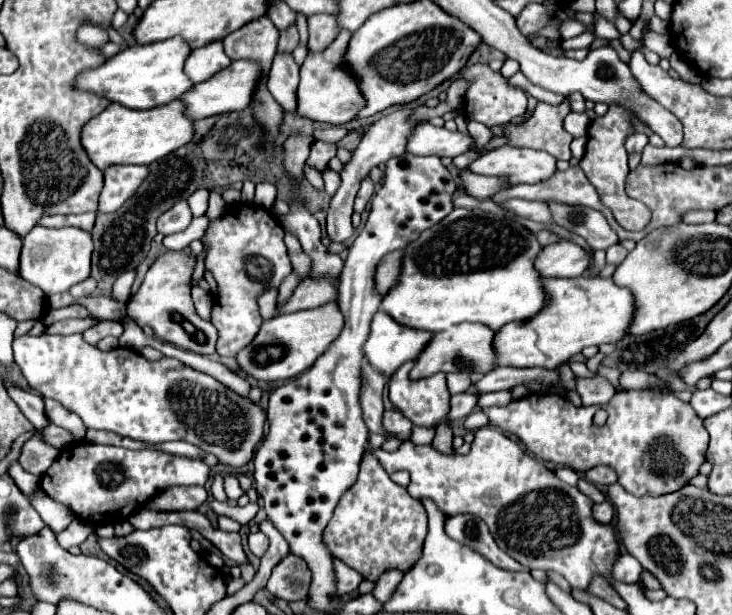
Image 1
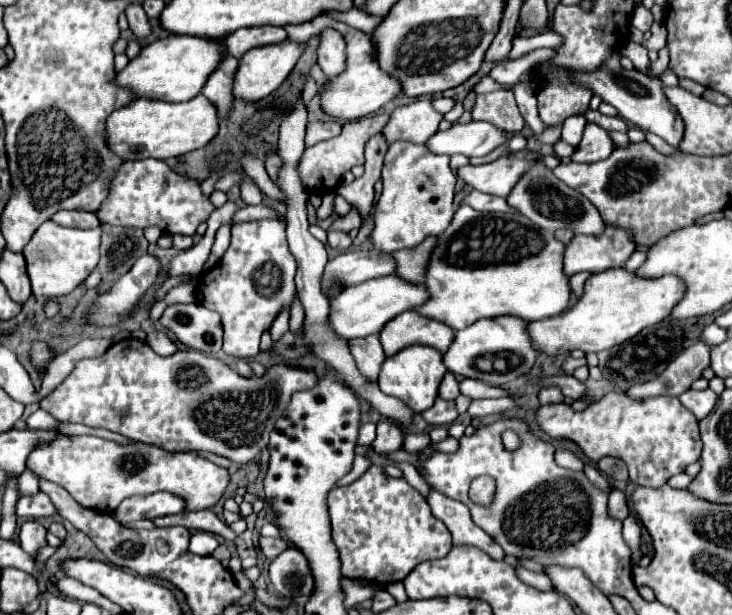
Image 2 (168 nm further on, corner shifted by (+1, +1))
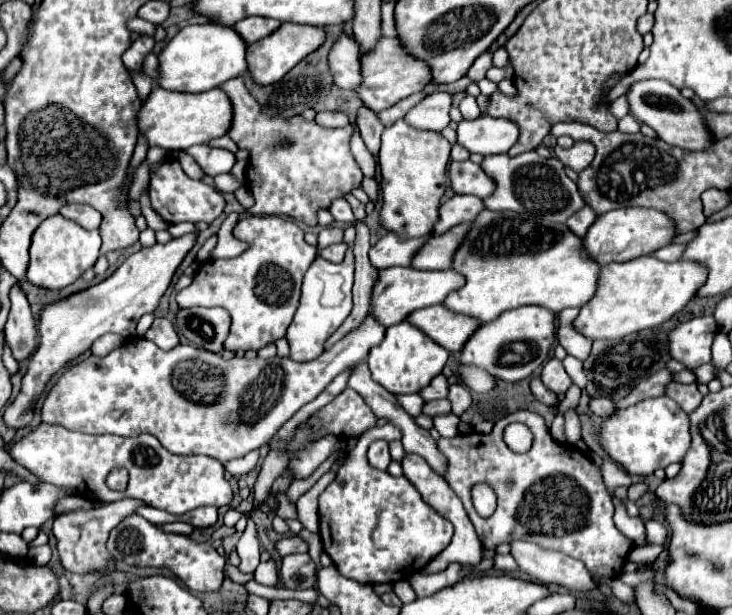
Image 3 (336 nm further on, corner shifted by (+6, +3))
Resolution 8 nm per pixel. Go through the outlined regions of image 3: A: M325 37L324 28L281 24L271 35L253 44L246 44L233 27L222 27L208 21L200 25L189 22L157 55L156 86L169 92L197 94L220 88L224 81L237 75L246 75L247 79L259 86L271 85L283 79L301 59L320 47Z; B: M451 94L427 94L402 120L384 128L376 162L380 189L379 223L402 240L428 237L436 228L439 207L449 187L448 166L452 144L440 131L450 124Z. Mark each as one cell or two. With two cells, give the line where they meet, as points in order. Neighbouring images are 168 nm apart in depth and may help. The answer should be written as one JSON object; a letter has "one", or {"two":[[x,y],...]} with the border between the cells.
{"A":{"two":[[248,44],[245,48],[245,74]]},"B":{"two":[[402,120],[413,129],[439,132]]}}

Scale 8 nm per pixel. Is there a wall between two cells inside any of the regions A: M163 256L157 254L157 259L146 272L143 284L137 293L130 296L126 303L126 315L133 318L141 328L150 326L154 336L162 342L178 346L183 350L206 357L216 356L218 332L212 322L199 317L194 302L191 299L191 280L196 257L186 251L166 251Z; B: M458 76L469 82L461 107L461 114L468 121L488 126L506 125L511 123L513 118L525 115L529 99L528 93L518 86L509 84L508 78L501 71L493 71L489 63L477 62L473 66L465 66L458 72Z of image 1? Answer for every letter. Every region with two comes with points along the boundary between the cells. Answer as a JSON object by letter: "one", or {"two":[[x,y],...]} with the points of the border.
{"A":"one","B":"one"}

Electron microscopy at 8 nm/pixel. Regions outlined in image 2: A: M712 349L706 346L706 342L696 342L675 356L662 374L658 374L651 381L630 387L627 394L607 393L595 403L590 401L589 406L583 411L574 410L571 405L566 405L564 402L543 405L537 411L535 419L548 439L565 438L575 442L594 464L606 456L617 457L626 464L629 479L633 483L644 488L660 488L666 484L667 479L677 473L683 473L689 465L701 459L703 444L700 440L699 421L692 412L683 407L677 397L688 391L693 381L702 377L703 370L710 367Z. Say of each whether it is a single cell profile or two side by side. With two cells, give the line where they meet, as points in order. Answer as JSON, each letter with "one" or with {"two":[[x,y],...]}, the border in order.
{"A":{"two":[[626,394],[634,399],[662,394],[676,398]]}}

